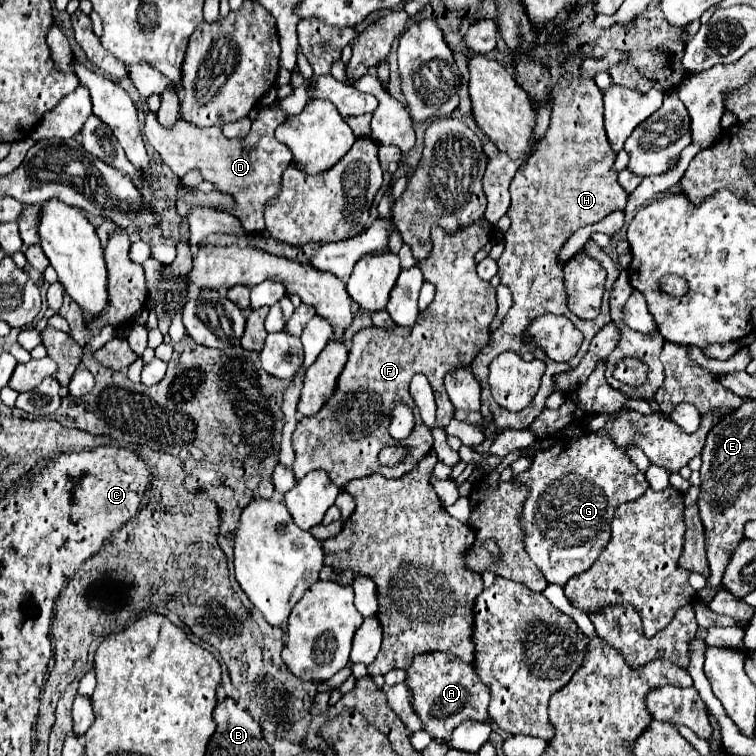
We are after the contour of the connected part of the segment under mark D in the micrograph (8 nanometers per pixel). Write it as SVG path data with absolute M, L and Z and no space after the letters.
M290 85L278 87L276 101L270 107L262 107L258 111L258 117L254 119L254 125L250 133L244 139L226 139L220 127L196 127L186 123L182 125L182 119L172 129L164 129L154 113L146 115L146 127L144 135L146 141L162 155L164 163L178 175L184 177L188 171L198 169L202 179L212 183L216 191L232 195L234 207L228 211L234 215L244 231L248 233L264 233L264 207L274 193L280 189L280 179L286 167L292 163L290 149L276 141L274 129L288 119L288 115L278 107L278 101L292 93Z

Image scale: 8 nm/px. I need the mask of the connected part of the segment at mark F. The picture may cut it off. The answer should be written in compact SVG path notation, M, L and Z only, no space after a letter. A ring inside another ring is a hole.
M478 219L476 223L454 233L448 233L438 225L432 227L432 251L424 261L418 263L418 267L424 273L424 281L436 285L434 301L424 311L420 311L414 329L368 327L354 335L346 367L340 373L336 385L336 393L320 413L316 413L314 417L302 417L292 435L292 447L296 453L292 471L296 481L300 481L314 469L326 471L334 485L338 485L340 489L342 485L346 485L346 481L372 473L382 473L388 479L398 479L414 469L414 463L418 463L426 453L430 453L434 439L430 429L420 419L408 385L414 373L426 375L436 393L436 425L446 427L452 421L454 405L446 397L442 377L462 363L464 367L468 367L480 353L480 349L488 345L492 333L490 325L498 309L494 287L478 277L474 263L474 253L484 247L490 237L492 225L486 219ZM394 401L410 405L416 417L414 433L406 441L396 441L386 433L386 425L390 423L390 405L394 405ZM396 443L402 443L410 451L416 451L416 459L402 459L394 467L380 465L380 449Z

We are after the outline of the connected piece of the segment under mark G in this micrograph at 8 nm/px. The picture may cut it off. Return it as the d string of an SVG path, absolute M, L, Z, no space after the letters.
M600 433L558 441L554 447L538 453L532 459L532 467L526 473L516 475L514 483L524 483L530 489L530 497L526 499L520 517L520 525L526 533L526 553L540 567L546 581L560 587L564 587L568 579L588 571L594 565L608 543L614 509L622 503L636 501L648 489L644 473L634 463L630 463L628 455L616 447L608 435Z

